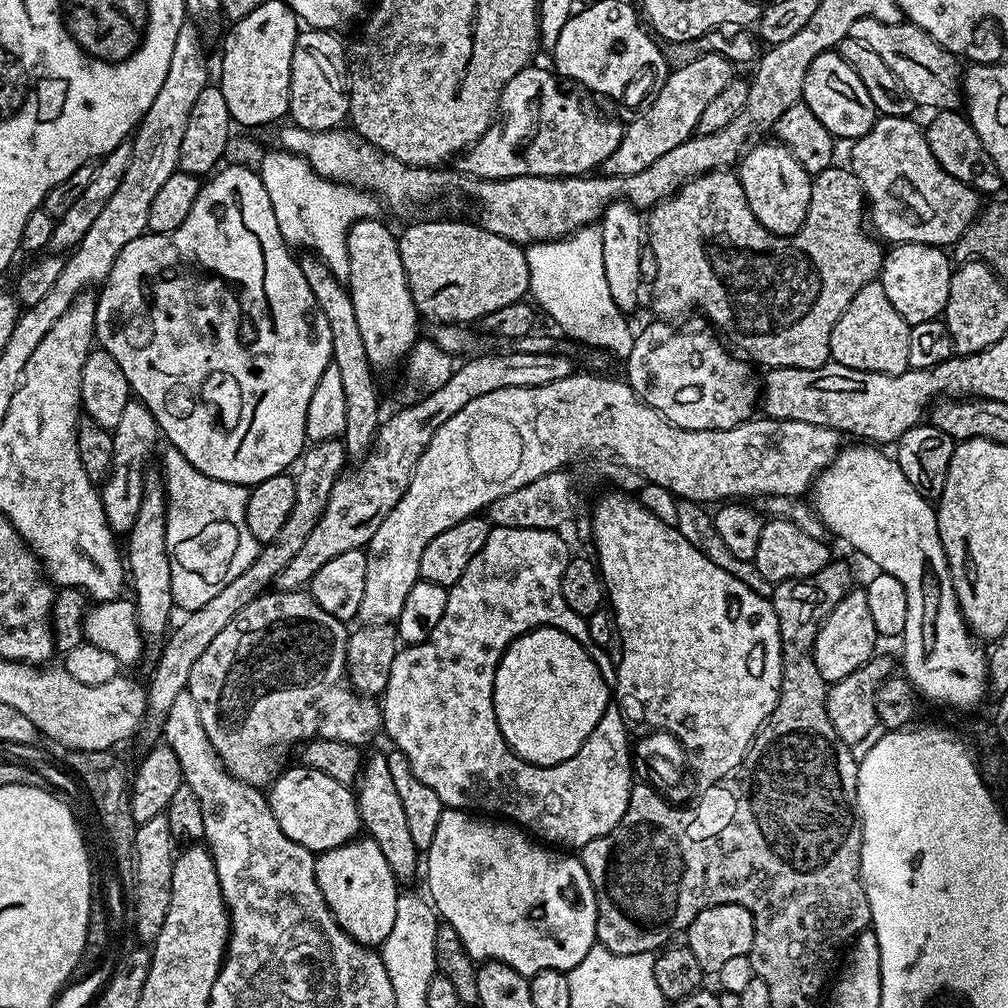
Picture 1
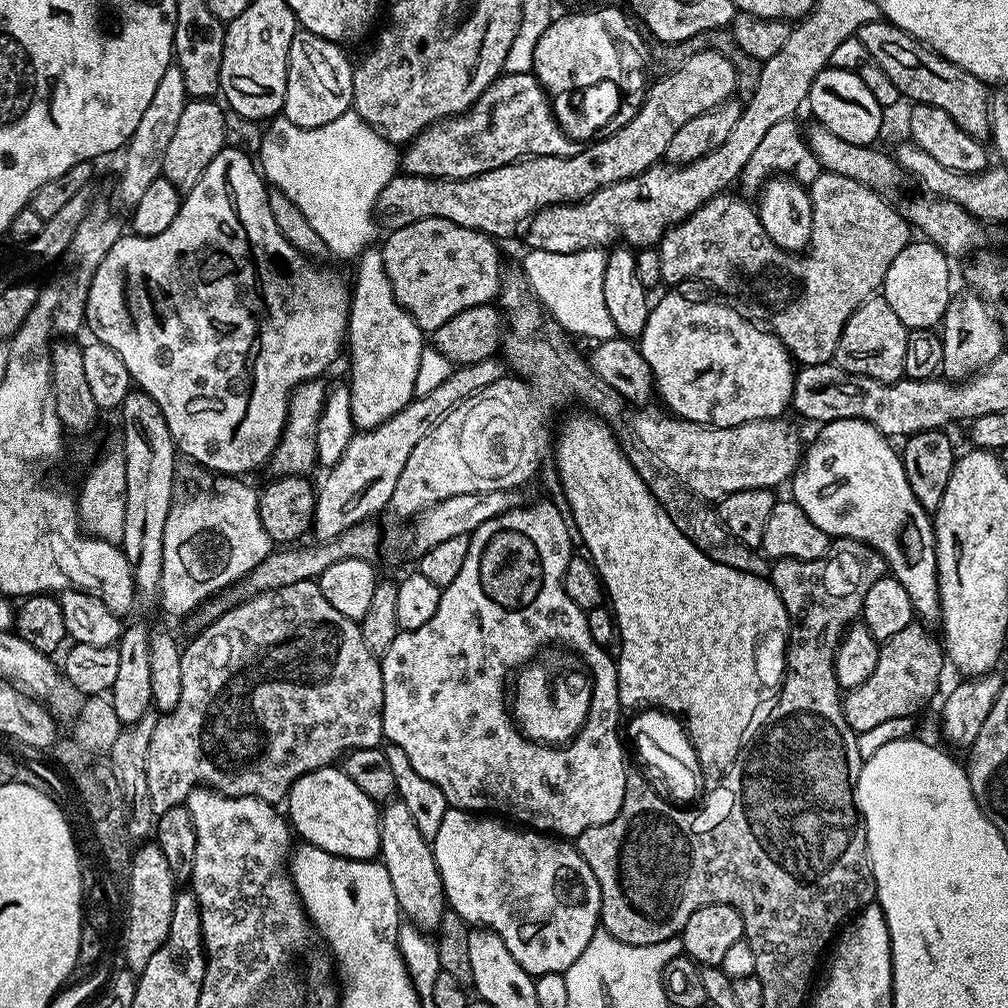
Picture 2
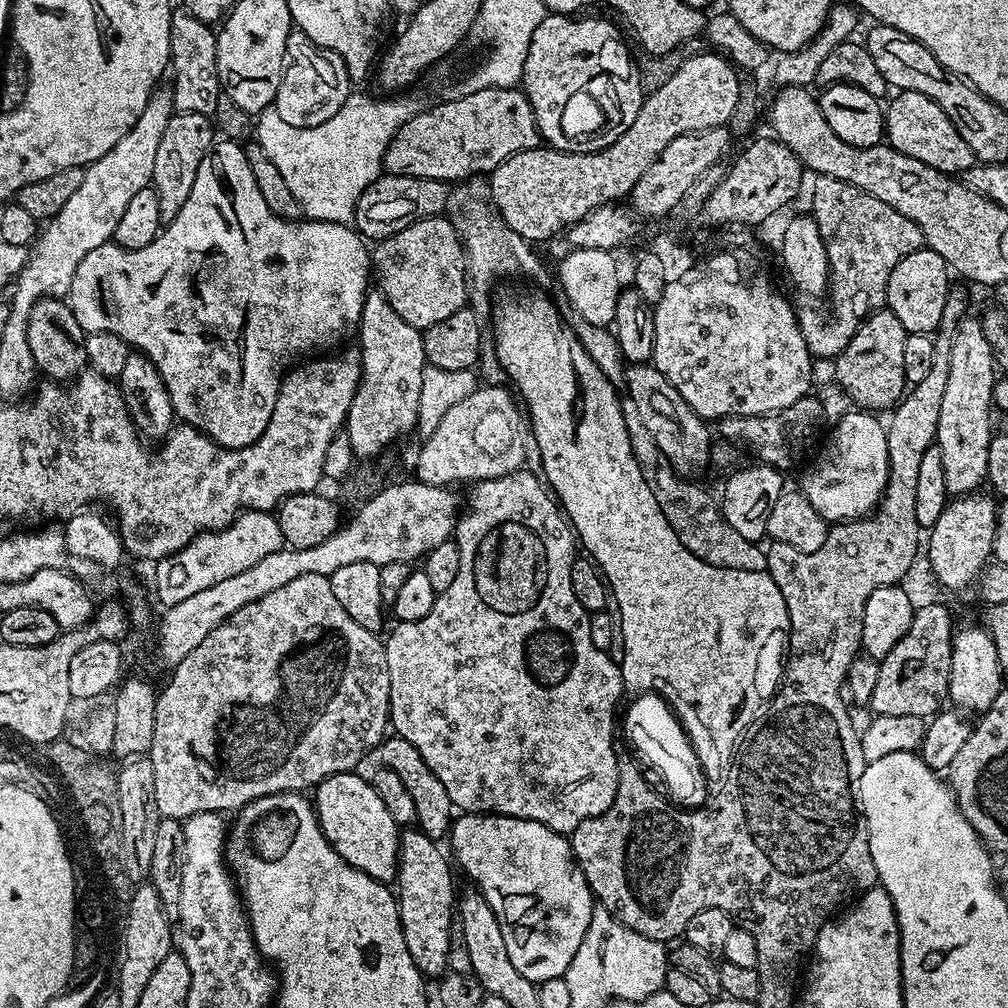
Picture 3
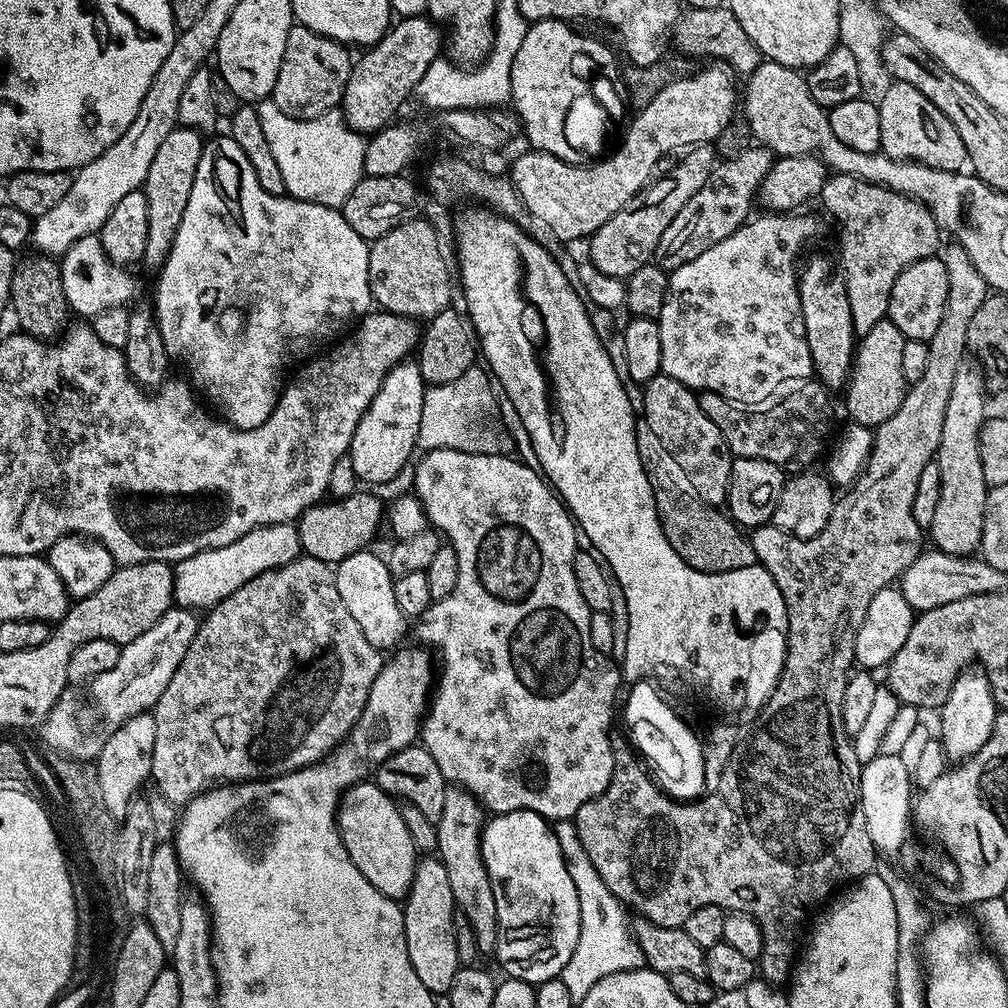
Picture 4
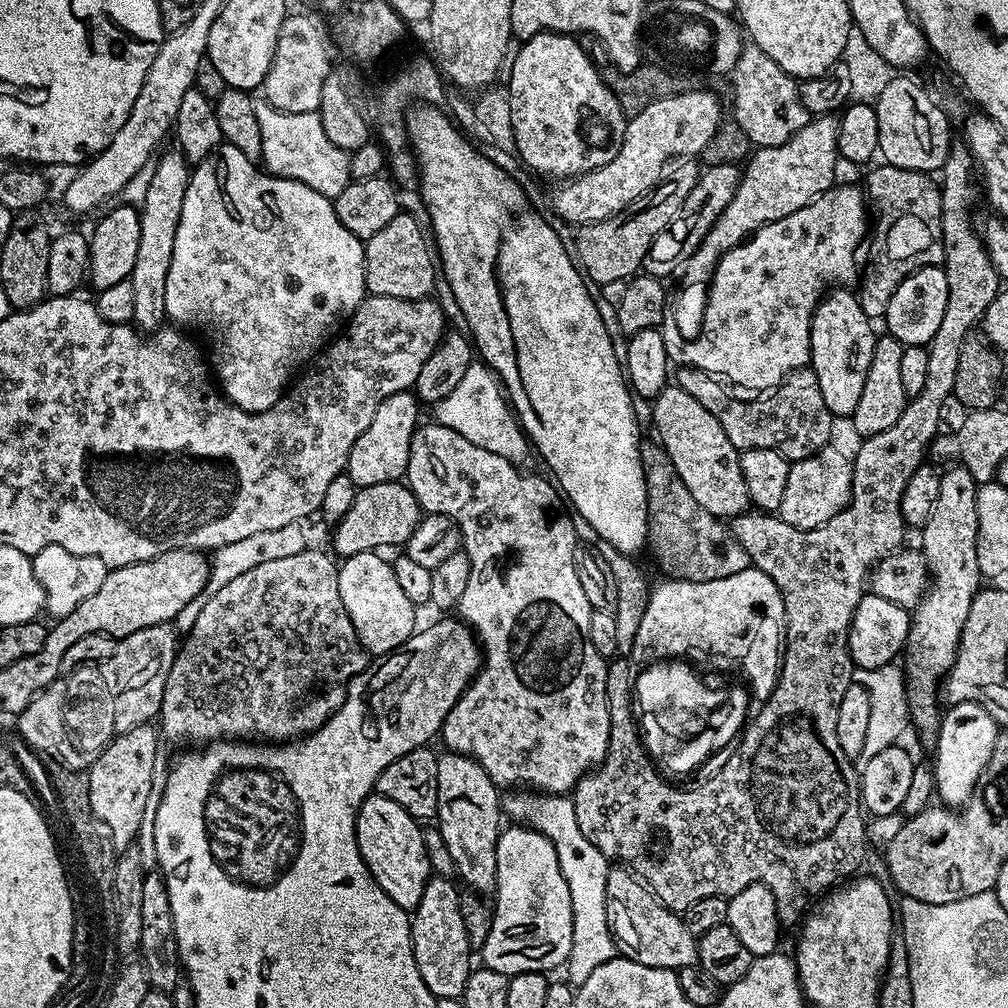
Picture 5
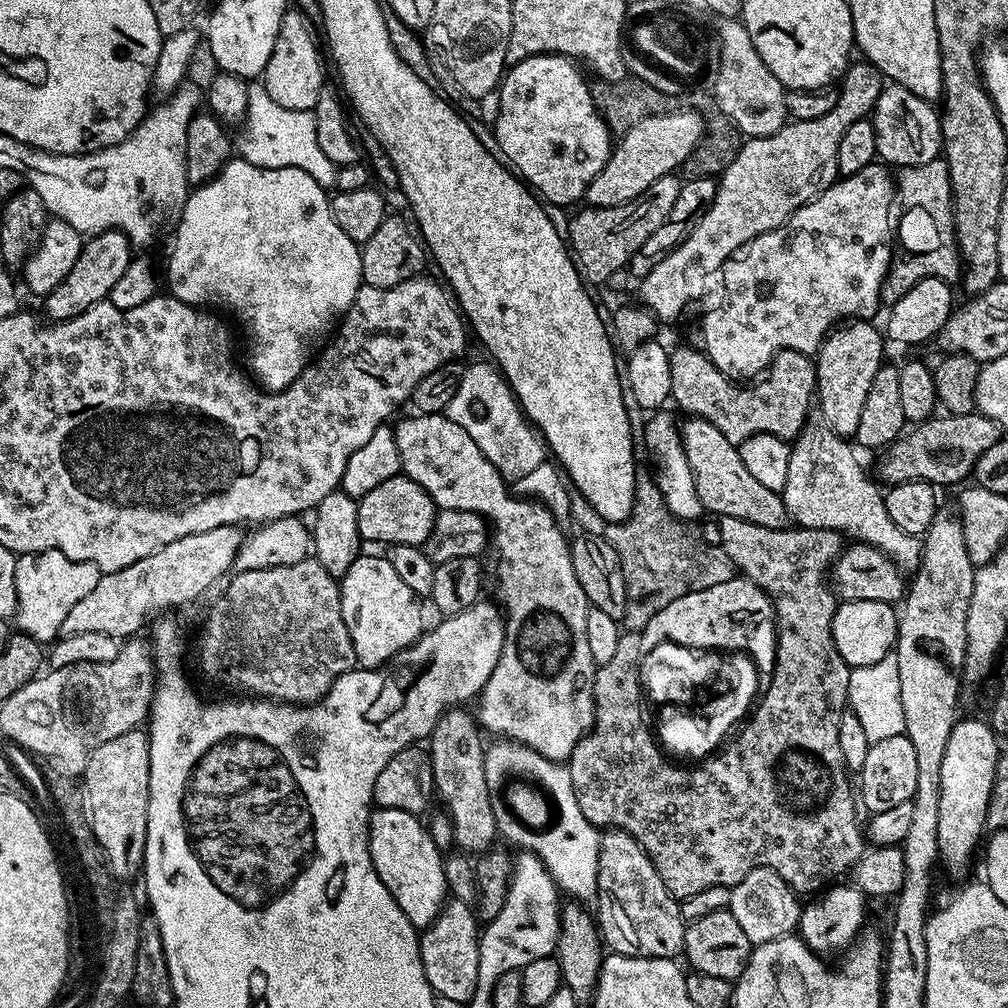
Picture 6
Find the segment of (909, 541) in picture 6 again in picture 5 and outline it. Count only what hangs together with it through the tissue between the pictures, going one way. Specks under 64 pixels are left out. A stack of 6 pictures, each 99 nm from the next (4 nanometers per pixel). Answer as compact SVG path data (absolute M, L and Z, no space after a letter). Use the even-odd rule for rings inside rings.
M835 446L820 449L815 456L797 460L789 467L786 491L782 494L779 517L795 528L817 528L834 518L852 497L852 462Z

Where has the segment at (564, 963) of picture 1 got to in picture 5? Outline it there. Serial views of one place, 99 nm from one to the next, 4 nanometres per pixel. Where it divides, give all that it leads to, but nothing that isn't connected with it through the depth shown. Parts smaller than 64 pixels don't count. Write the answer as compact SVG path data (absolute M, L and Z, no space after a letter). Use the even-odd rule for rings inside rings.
M508 826L503 829L498 838L498 846L496 847L496 857L498 858L498 874L496 875L496 893L494 896L494 911L492 914L492 925L490 926L490 934L486 938L482 949L483 967L490 970L498 970L508 977L516 976L519 972L542 972L551 973L551 968L556 968L567 961L570 954L570 946L572 945L572 911L570 910L570 886L566 886L566 878L562 878L562 866L558 866L558 854L554 850L554 846L549 840L542 835L541 832L535 832L533 828L525 828L523 826Z

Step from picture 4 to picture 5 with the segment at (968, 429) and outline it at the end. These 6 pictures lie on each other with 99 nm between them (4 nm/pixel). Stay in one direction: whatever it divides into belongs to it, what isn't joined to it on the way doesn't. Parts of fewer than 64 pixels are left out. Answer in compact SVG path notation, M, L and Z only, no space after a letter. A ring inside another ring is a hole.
M959 466L945 468L948 469L940 472L934 510L930 510L930 518L926 518L919 533L918 544L928 563L930 583L924 591L924 597L911 609L908 637L902 653L908 718L928 750L935 749L940 733L942 707L938 697L942 692L942 681L956 661L962 626L966 626L972 599L982 587L982 577L978 570L978 485L970 470Z

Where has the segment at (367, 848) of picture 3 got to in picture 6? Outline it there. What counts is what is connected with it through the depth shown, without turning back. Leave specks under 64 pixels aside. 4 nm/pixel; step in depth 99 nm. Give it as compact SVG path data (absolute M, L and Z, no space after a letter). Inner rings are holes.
M376 808L368 822L368 845L370 858L382 886L402 906L402 914L418 930L429 928L436 921L436 915L446 903L449 895L444 873L442 849L432 841L431 831L420 825L420 816L412 816L406 810Z

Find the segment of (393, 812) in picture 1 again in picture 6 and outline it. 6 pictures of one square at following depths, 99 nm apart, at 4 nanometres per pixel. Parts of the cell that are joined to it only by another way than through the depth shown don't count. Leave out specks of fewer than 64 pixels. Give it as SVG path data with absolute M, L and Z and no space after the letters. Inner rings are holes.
M449 899L436 915L436 921L419 933L422 970L433 992L442 998L454 998L462 1006L474 998L478 986L478 946L481 925L472 904Z

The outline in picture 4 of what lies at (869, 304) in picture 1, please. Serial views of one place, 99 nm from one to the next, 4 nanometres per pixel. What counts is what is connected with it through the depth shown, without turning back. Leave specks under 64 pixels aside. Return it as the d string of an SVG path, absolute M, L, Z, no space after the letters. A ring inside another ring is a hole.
M887 318L880 320L878 326L873 326L870 334L859 337L852 361L852 375L843 393L844 404L848 407L847 419L851 423L874 430L890 419L898 411L898 406L902 406L902 398L909 386L908 381L902 378L904 341L902 330L898 330L898 326L894 326L894 322Z

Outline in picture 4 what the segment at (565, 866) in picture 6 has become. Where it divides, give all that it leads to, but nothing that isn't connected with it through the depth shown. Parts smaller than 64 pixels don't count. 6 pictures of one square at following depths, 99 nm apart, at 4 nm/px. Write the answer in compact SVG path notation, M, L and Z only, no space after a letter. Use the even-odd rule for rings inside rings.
M557 820L554 831L558 838L558 846L562 846L566 870L570 870L570 879L574 881L574 890L578 890L580 915L578 946L574 954L570 954L570 962L566 962L558 978L566 982L573 1001L578 1002L587 994L590 986L606 978L606 974L618 974L645 967L644 955L636 941L630 920L628 924L629 913L625 905L621 904L618 897L610 894L606 882L602 882L598 875L598 870L594 870L594 862L590 862L582 842L578 842L575 823L572 820Z

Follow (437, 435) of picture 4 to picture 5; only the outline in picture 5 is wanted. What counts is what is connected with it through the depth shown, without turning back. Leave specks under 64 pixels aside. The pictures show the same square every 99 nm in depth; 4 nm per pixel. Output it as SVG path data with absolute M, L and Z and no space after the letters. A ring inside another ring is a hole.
M474 362L462 382L451 394L446 394L434 405L435 423L446 426L462 438L467 438L474 446L482 446L490 450L490 454L498 454L498 458L506 458L511 464L523 465L523 460L530 456L530 441L524 435L515 411L496 375L487 364Z

